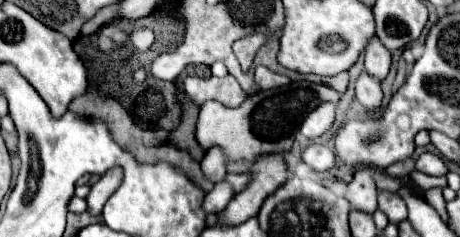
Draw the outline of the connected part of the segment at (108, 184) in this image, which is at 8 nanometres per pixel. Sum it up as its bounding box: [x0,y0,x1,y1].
[88,168,122,216]

